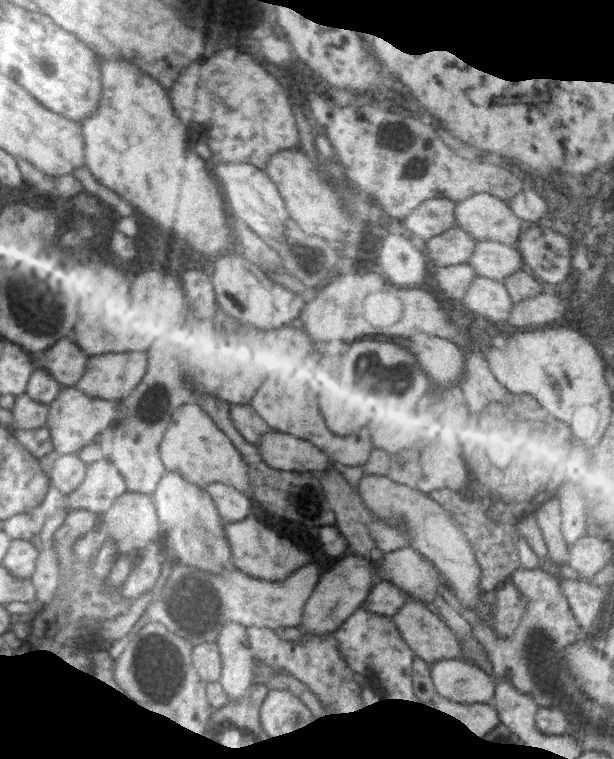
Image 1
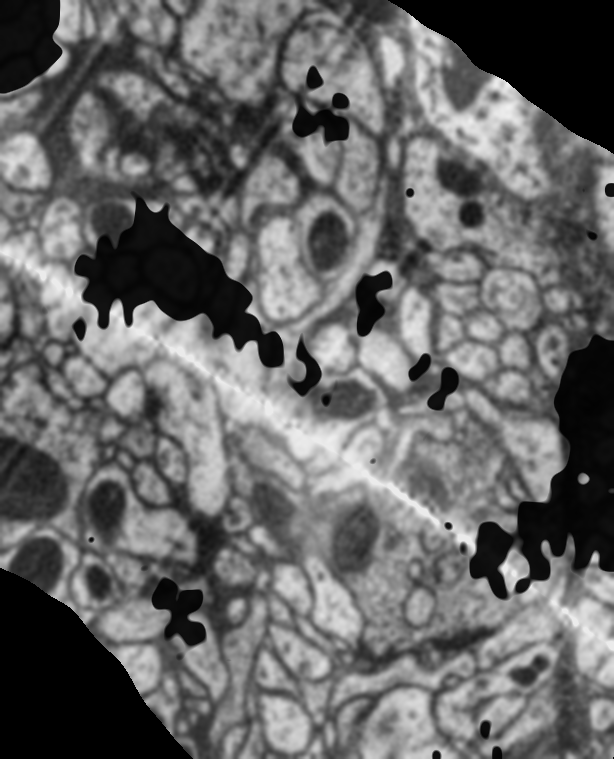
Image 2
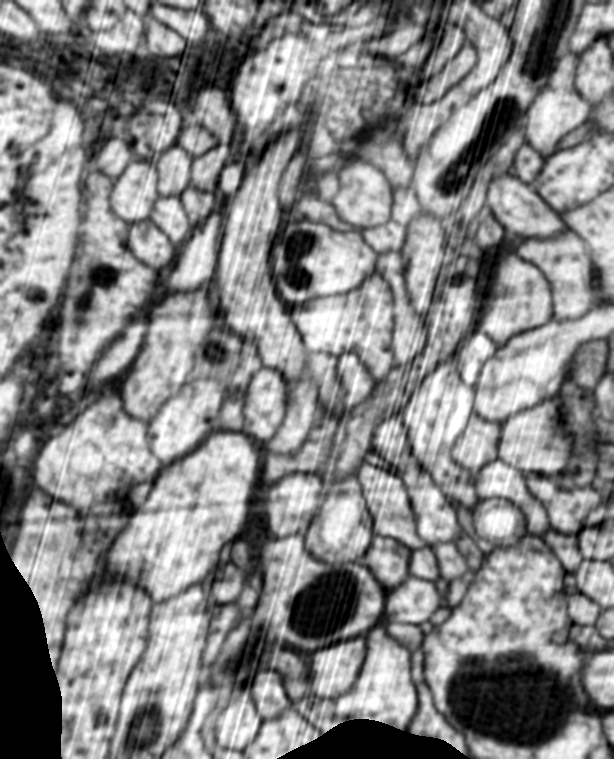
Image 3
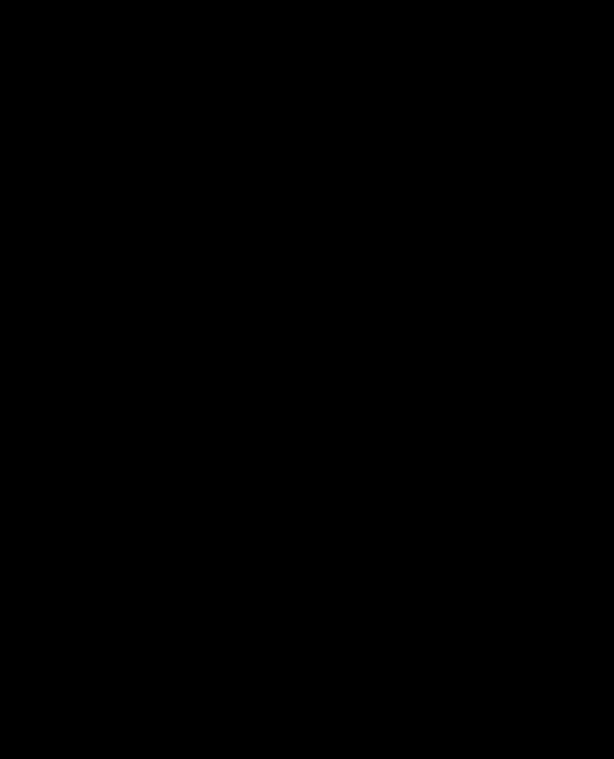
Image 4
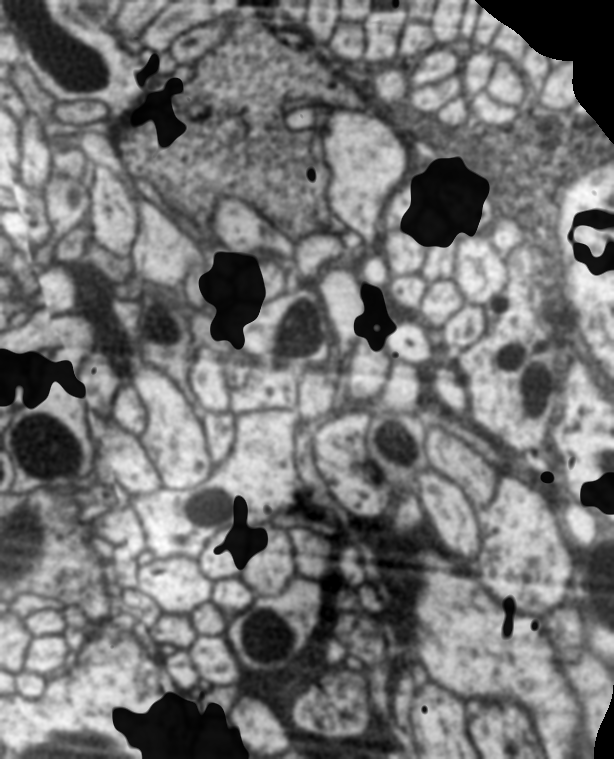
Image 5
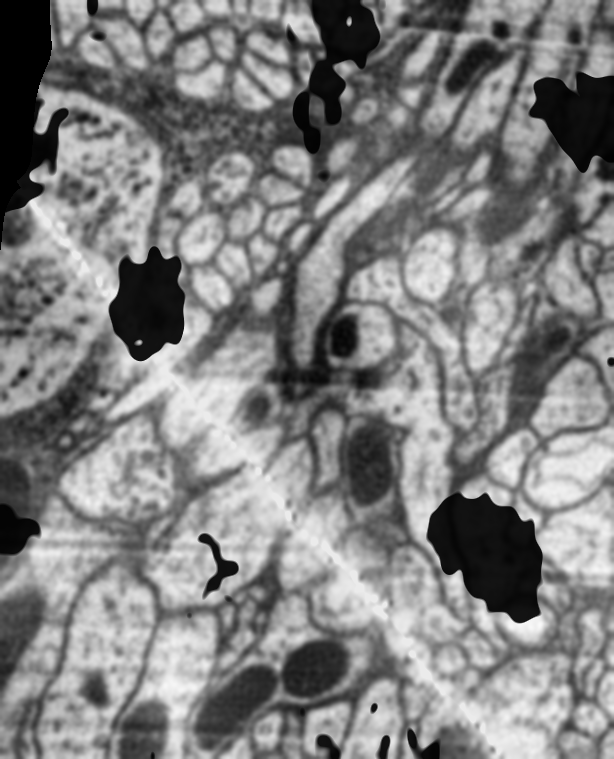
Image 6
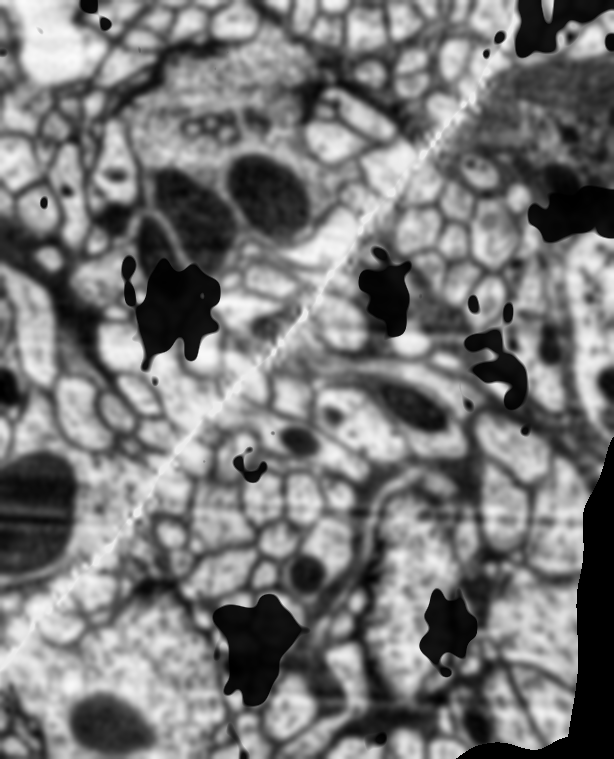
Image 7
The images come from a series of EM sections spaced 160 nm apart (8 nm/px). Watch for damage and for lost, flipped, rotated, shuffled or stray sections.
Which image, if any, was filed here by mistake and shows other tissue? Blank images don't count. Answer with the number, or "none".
none

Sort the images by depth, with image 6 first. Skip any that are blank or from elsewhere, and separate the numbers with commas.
6, 3, 1, 5, 2, 7

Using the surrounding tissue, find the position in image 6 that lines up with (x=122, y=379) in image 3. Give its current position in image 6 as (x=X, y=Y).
(x=152, y=411)

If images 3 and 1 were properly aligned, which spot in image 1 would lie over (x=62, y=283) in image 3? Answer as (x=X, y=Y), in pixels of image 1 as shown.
(x=428, y=128)

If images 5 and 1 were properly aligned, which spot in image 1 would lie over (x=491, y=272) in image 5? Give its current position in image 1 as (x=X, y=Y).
(x=481, y=208)

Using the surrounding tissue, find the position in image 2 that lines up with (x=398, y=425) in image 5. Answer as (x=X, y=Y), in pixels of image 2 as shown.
(x=352, y=258)

